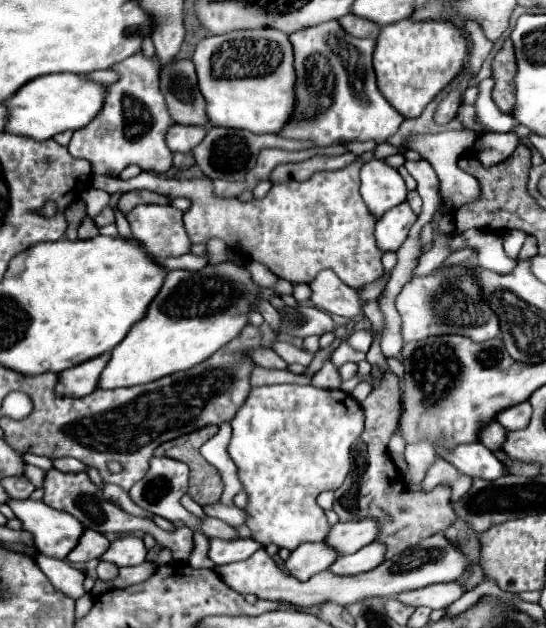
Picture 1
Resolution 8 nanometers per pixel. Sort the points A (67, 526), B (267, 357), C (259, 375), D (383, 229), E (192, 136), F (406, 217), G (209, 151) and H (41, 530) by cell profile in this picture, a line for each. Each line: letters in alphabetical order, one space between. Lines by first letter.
A H
B
C
D F
E
G

